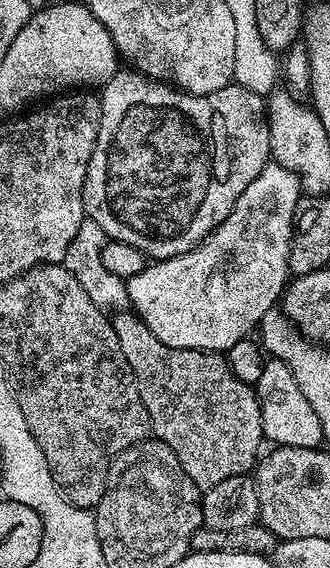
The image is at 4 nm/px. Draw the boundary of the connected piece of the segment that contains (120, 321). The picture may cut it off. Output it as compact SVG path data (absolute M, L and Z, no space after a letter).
M126 309L117 310L111 316L111 320L114 333L118 337L118 345L122 345L122 354L126 356L126 361L130 361L132 372L138 381L138 393L142 397L142 405L146 405L151 434L159 442L165 443L176 454L178 461L182 465L182 469L190 477L190 481L194 481L196 487L207 489L218 485L218 481L226 481L226 477L248 475L258 462L258 456L261 454L260 443L263 444L265 442L264 430L262 429L262 417L260 416L260 399L249 384L242 382L234 375L228 365L227 358L223 354L210 351L170 349L170 345L162 345L162 341L158 341L158 337L154 337L154 333L150 333L150 329L139 319L138 315Z

